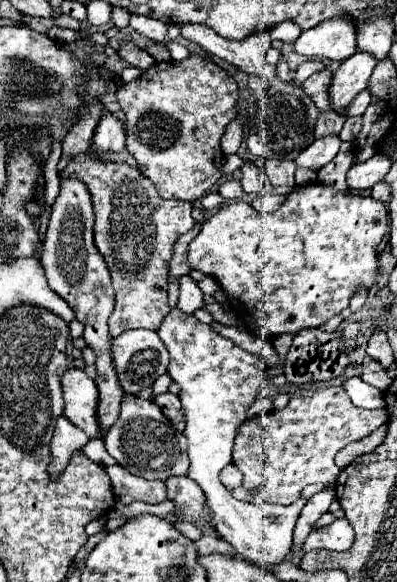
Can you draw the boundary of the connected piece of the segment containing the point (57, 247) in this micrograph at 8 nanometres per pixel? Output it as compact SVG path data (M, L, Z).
M65 180L61 182L61 192L57 196L57 202L51 208L49 228L43 240L41 250L41 264L45 268L49 286L69 302L69 306L75 312L75 318L83 322L85 332L83 338L87 346L91 346L97 354L97 390L99 390L99 402L97 402L97 420L101 426L101 436L105 438L105 430L113 426L119 414L119 404L123 400L123 392L117 380L117 372L111 362L111 350L109 350L109 330L107 330L107 318L115 304L115 292L111 286L111 276L105 260L101 258L95 242L93 242L93 204L87 188L79 180Z

